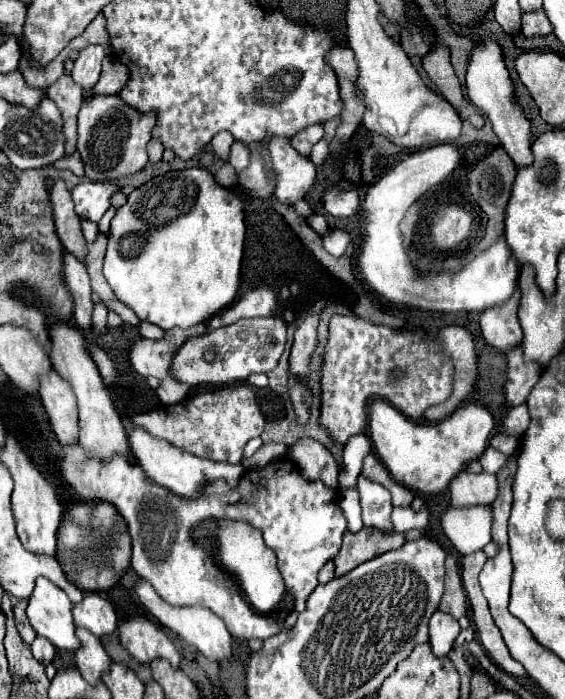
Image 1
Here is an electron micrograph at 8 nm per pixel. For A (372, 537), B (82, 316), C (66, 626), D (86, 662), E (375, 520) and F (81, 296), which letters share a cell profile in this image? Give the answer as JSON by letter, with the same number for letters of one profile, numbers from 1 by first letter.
{"A":1,"B":2,"C":3,"D":4,"E":5,"F":2}

